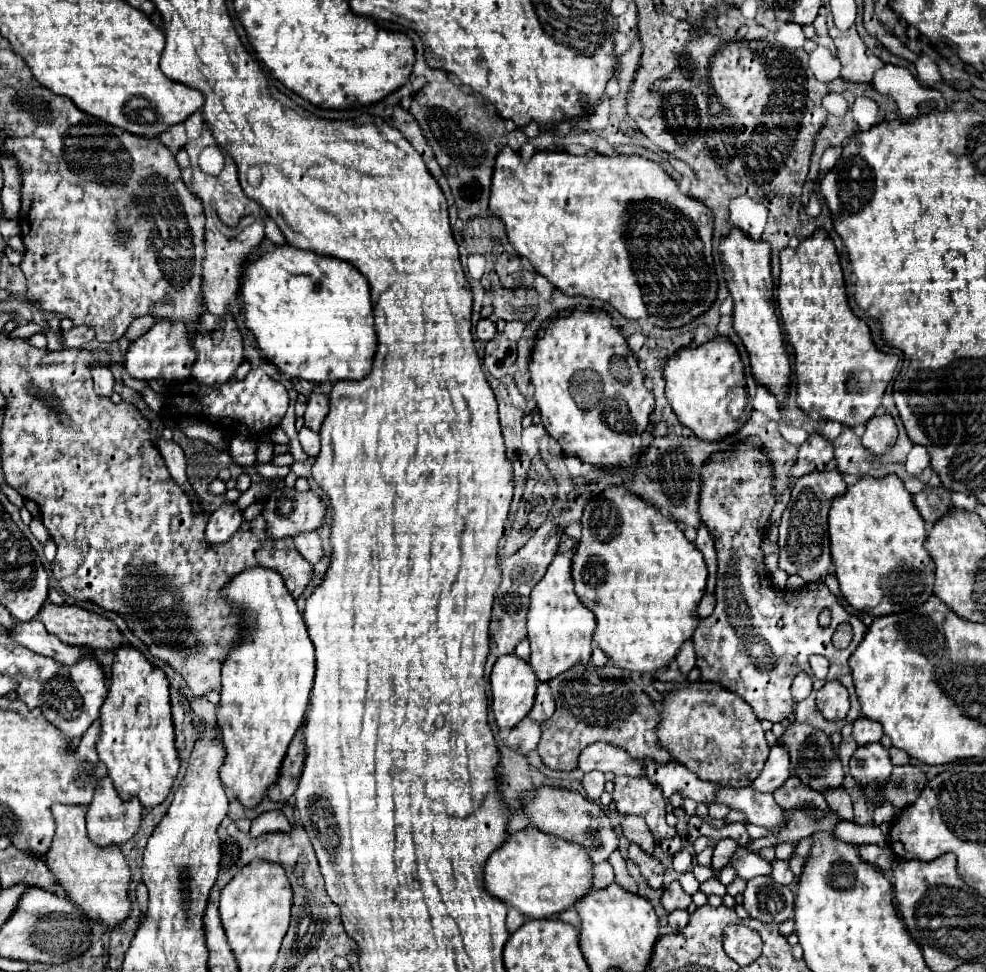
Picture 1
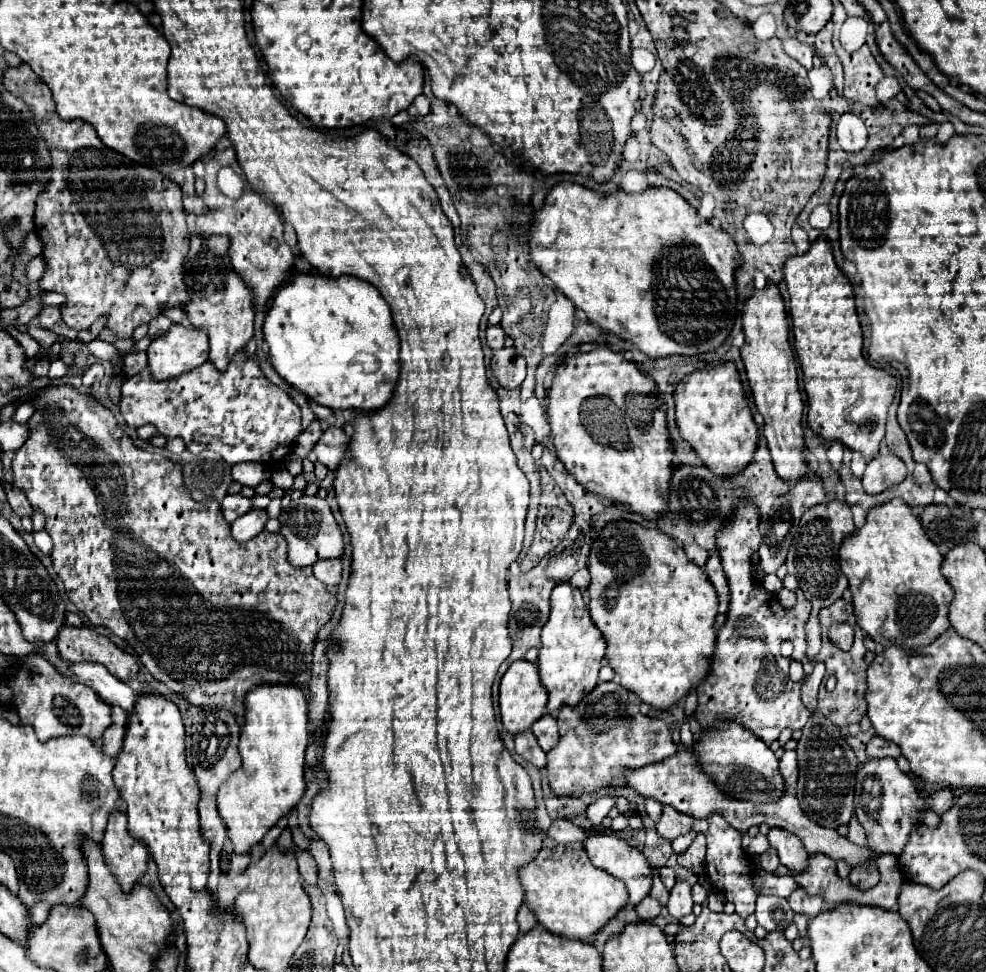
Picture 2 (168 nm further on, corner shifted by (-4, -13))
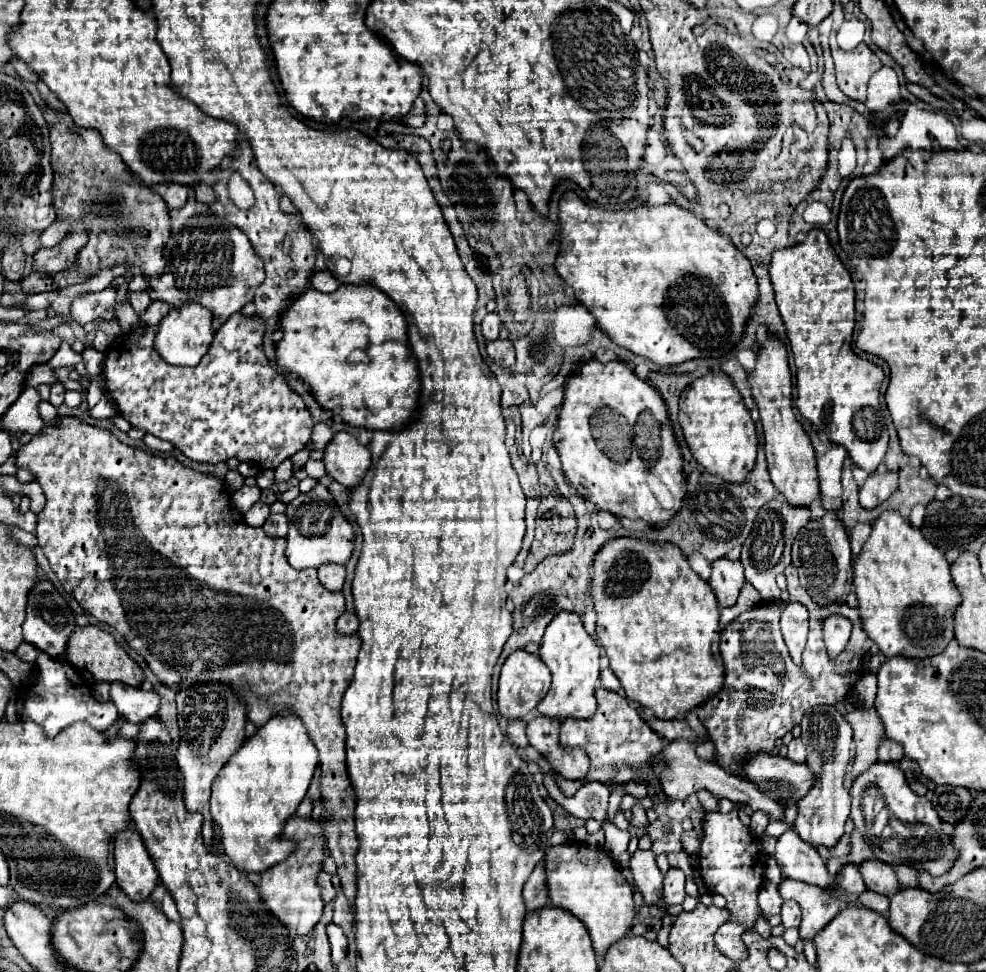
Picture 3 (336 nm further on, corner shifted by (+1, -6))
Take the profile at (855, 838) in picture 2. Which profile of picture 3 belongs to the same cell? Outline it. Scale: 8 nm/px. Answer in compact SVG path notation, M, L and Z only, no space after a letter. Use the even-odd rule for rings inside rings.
M854 830L854 832L850 834L850 846L852 846L852 850L850 850L848 858L850 858L854 864L860 864L860 860L872 858L872 850L870 850L870 846L866 844L864 836L862 836L858 830Z

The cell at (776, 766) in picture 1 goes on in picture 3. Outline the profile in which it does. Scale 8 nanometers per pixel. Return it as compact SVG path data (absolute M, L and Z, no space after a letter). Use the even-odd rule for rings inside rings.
M794 738L794 740L788 744L788 758L790 758L792 762L804 762L804 756L806 756L804 744L800 742L800 738Z

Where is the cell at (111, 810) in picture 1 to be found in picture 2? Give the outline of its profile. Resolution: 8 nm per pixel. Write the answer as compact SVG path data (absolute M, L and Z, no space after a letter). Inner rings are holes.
M121 811L109 815L107 831L103 837L103 855L109 869L117 875L123 891L131 891L147 873L149 853L127 831L127 817Z

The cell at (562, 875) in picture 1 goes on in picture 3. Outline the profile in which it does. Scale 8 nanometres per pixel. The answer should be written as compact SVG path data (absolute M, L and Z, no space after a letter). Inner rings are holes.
M578 842L550 846L544 856L544 870L548 904L570 912L588 928L592 946L598 956L604 956L604 950L626 936L636 914L632 902L634 892L618 870L612 856L604 852L604 848L588 848Z

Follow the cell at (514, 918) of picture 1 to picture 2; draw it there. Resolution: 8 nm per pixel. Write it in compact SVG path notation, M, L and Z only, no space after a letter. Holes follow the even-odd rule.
M521 905L519 913L517 913L517 921L519 921L519 927L521 927L521 933L527 933L529 929L533 929L537 925L537 919L533 915L533 911L527 907L527 905Z

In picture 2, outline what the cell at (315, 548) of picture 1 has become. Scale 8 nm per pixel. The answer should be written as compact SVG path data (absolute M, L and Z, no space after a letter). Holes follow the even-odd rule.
M323 559L313 565L313 575L329 587L339 585L341 581L341 561L339 559Z

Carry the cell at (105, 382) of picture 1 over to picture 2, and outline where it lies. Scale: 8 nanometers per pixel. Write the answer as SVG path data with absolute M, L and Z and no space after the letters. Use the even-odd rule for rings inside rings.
M93 363L93 365L89 367L89 371L85 373L85 377L83 377L83 385L85 385L85 387L91 387L95 381L101 381L103 375L105 375L103 365L101 365L101 363Z

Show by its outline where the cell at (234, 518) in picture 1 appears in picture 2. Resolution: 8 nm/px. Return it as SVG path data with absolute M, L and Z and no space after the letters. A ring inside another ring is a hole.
M253 509L253 511L241 515L237 521L231 523L233 539L239 543L253 539L255 535L259 535L263 531L267 519L269 519L267 511L263 511L263 509Z

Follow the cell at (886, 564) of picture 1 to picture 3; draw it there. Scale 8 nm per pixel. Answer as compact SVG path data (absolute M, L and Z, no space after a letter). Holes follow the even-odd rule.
M886 510L872 522L870 538L852 570L862 628L884 656L934 656L954 638L952 616L960 592L950 576L950 564L898 510Z

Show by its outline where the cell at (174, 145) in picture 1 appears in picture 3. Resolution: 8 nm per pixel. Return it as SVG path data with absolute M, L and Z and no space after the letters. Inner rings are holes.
M168 182L168 184L156 184L156 186L152 186L152 190L156 194L160 194L170 208L182 208L186 204L188 194L190 194L192 188L190 186L184 186L184 184Z

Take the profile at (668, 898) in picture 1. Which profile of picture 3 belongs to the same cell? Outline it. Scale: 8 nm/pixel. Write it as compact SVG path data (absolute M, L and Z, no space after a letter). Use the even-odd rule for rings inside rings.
M670 868L664 876L664 900L672 904L682 904L686 898L686 874L680 868Z

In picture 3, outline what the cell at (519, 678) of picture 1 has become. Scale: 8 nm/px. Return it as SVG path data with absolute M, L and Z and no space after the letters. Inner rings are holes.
M516 650L502 664L500 682L498 682L498 708L500 708L500 714L506 720L524 718L530 710L534 710L538 706L538 702L546 696L548 690L550 690L550 672L548 672L546 664L538 656L528 654L526 650Z

